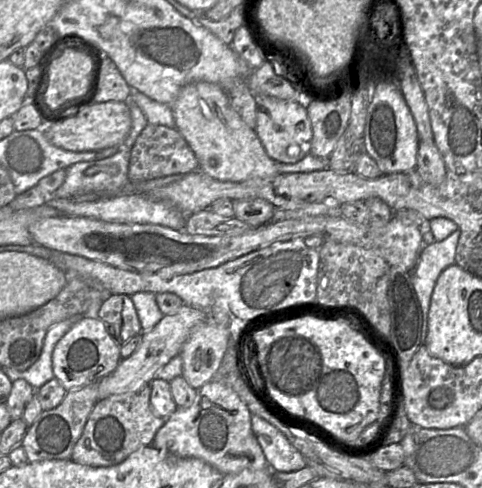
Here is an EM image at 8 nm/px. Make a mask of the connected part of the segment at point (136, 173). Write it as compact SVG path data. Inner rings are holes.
M148 123L131 148L128 178L130 182L142 182L175 174L186 175L198 169L197 157L176 128Z

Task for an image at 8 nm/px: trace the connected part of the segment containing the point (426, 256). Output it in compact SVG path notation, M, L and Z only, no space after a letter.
M457 229L441 242L424 244L415 268L408 271L422 311L422 344L428 332L428 313L435 284L442 271L456 263L459 237L460 230Z

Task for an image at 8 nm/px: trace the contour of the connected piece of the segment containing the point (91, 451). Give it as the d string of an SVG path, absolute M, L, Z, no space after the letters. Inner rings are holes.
M146 385L134 394L98 400L87 418L70 459L93 467L113 466L124 461L136 450L152 445L155 434L163 426L165 419L154 413L150 394L151 387Z

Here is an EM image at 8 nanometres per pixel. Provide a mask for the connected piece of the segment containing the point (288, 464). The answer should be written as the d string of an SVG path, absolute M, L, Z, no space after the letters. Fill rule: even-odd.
M251 415L251 427L273 472L292 472L307 466L303 455L267 421Z

